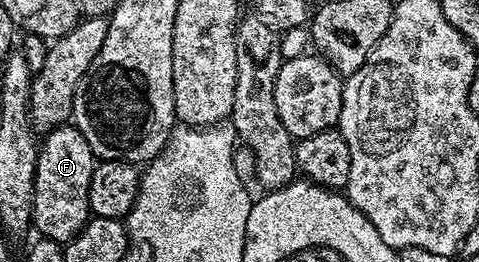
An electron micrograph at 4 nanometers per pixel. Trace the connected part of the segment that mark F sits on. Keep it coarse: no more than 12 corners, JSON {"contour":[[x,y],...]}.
{"contour":[[73,124],[46,131],[31,209],[42,237],[71,242],[92,217],[97,163]]}

